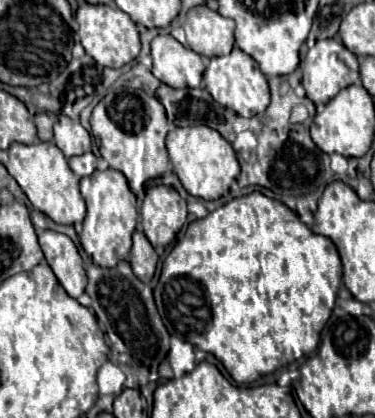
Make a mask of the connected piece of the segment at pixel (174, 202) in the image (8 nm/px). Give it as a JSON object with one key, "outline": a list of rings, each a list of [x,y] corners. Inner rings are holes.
{"outline":[[[156,185],[146,189],[141,206],[141,224],[147,240],[153,246],[174,242],[177,232],[185,226],[187,202],[171,186]]]}

